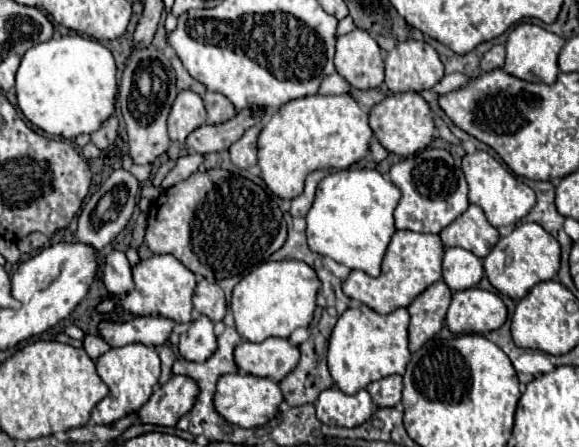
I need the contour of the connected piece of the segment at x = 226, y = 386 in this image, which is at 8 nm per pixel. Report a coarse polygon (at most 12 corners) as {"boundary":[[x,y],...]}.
{"boundary":[[223,375],[215,409],[239,427],[259,427],[279,413],[279,383]]}

